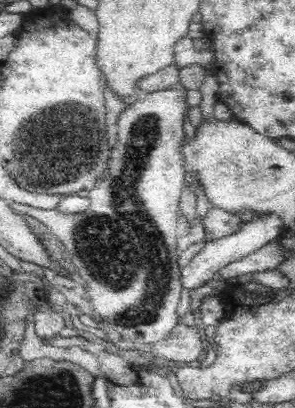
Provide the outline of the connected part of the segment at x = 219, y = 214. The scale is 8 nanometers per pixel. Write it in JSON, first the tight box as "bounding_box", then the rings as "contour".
{"bounding_box":[201,202,266,244],"contour":[[[211,202],[208,212],[201,219],[204,226],[202,241],[210,244],[216,240],[224,240],[230,236],[240,234],[248,224],[254,224],[258,220],[265,220],[266,215],[251,208],[241,208],[237,211],[220,208]]]}

